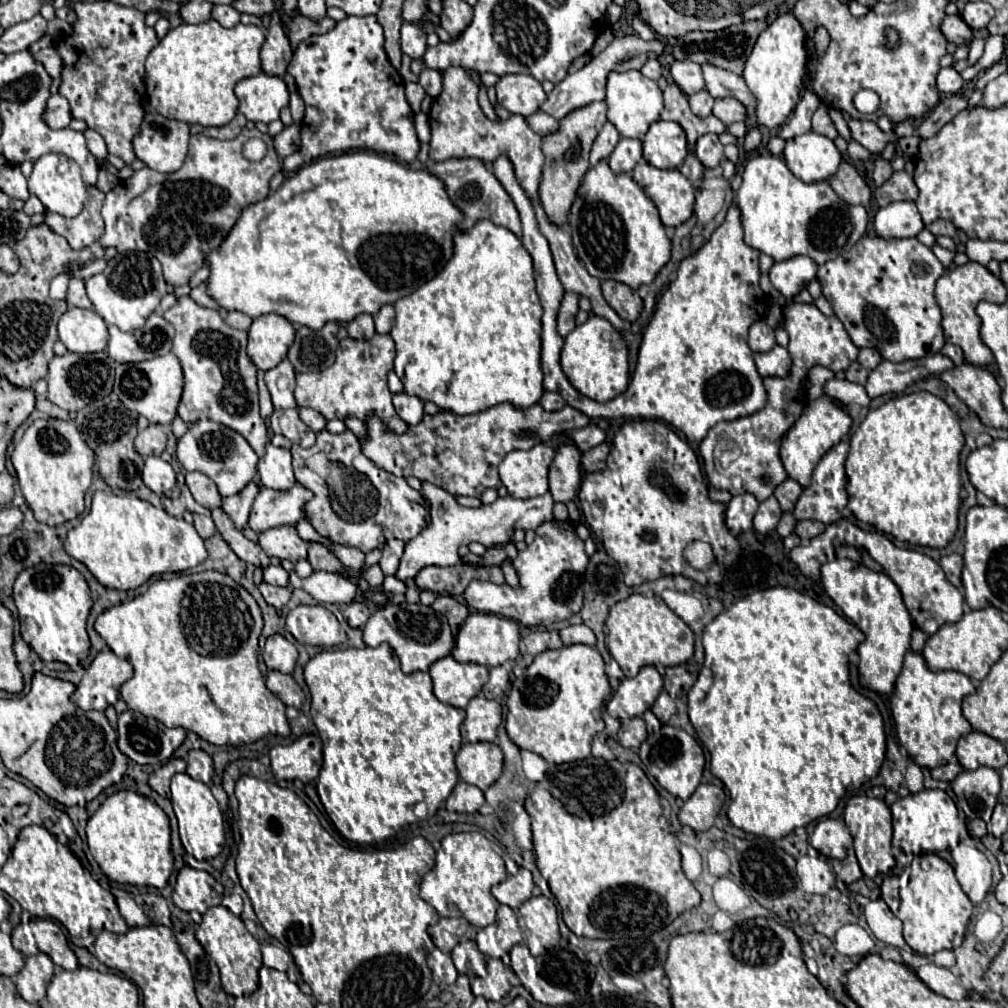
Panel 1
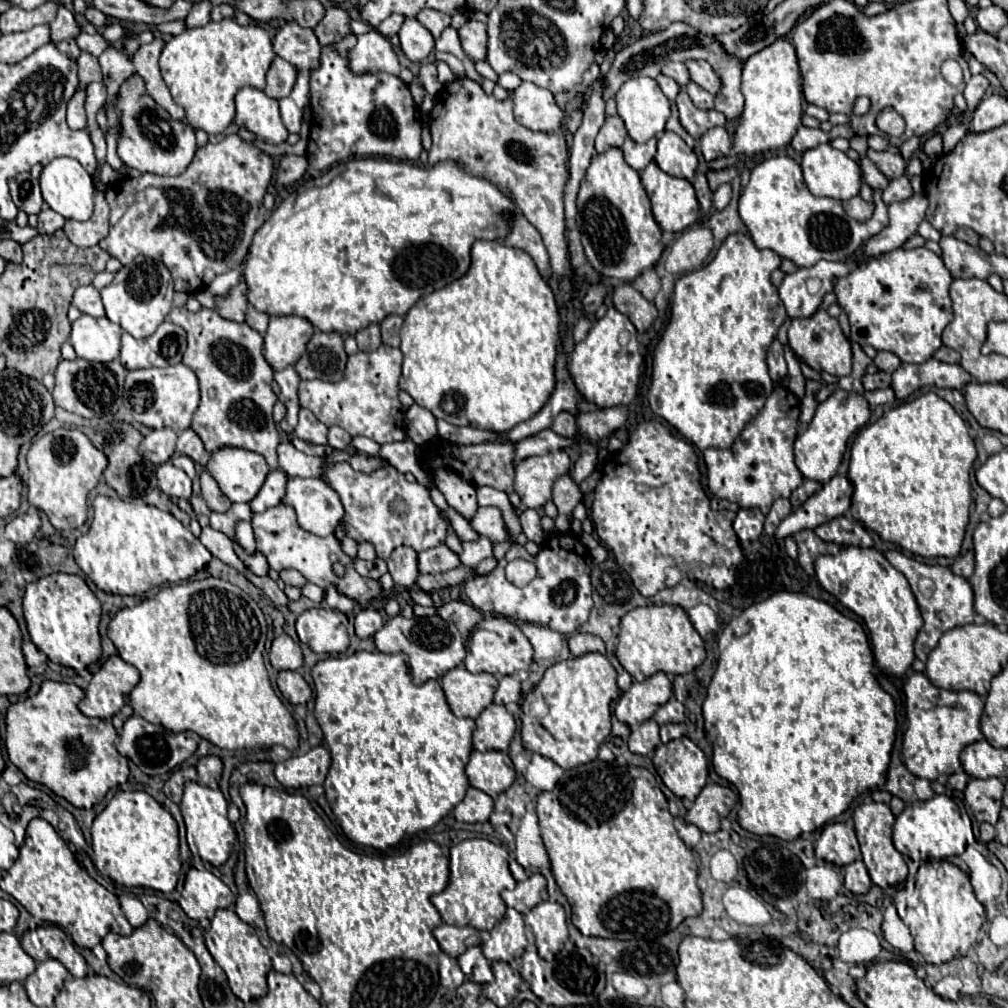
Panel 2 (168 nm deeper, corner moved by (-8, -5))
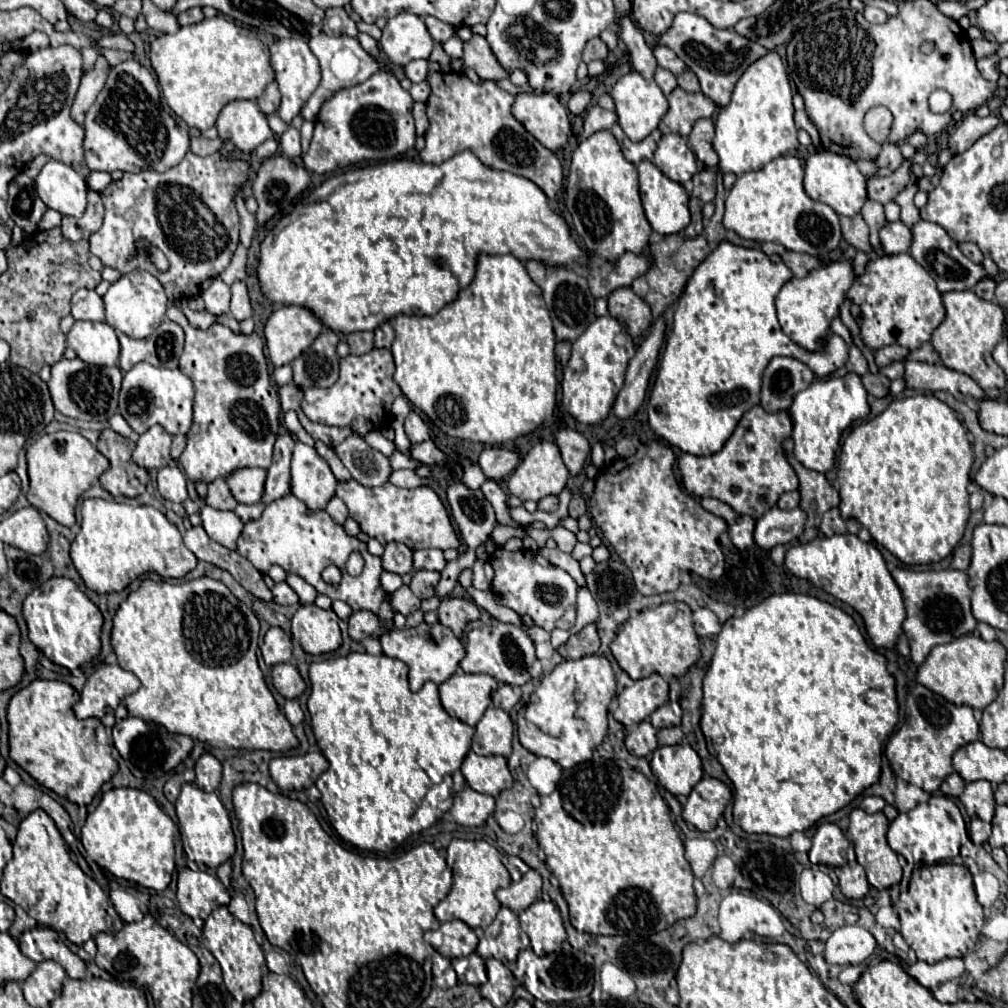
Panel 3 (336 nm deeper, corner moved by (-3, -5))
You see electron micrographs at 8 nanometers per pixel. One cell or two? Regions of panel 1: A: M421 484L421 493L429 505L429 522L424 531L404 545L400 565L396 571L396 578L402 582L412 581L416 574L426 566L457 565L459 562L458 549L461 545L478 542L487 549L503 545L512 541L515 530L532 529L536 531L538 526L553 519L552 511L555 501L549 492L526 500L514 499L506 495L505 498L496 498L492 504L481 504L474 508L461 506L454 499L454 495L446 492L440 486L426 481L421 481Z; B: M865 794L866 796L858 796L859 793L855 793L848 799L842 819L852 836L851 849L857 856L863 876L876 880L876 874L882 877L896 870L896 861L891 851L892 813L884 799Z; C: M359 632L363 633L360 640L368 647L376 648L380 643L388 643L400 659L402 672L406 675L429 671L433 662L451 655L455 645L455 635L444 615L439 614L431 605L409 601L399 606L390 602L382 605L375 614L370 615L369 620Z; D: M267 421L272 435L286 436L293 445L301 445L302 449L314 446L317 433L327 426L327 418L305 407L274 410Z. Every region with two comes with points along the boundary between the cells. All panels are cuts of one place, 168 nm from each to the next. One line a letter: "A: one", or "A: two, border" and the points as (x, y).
A: one
B: one
C: one
D: two, border (298, 408), (299, 417), (316, 433)

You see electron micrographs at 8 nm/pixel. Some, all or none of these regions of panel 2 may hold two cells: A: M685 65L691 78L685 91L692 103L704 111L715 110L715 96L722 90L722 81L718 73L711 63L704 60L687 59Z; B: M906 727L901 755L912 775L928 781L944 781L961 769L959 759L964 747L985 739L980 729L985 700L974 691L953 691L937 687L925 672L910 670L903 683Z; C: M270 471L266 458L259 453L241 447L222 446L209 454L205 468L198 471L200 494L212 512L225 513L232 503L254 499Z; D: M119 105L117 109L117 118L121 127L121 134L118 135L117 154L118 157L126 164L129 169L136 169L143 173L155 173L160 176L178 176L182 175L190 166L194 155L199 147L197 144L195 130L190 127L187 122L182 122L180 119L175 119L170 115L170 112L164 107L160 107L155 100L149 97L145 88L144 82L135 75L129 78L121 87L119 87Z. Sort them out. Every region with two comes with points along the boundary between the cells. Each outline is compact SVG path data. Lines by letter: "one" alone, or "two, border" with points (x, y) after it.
A: two, border (691, 80), (703, 87), (714, 96)
B: one
C: two, border (204, 468), (221, 491), (233, 502)
D: one

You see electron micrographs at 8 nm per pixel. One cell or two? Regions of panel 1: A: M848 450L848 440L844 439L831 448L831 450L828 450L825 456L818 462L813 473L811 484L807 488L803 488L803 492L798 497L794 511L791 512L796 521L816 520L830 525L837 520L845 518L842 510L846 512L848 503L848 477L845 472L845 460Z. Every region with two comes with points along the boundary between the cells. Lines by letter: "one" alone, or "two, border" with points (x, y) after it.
A: one

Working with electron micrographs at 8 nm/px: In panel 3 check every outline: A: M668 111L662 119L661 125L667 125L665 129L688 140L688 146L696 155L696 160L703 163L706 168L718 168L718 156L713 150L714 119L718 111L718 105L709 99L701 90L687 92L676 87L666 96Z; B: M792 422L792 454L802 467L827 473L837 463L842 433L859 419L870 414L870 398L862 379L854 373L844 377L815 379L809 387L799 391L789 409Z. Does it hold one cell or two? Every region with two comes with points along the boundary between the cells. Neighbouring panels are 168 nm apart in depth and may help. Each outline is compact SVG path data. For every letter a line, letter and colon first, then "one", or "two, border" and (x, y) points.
A: two, border (713, 119), (711, 117), (699, 118), (690, 128), (687, 138)
B: one

